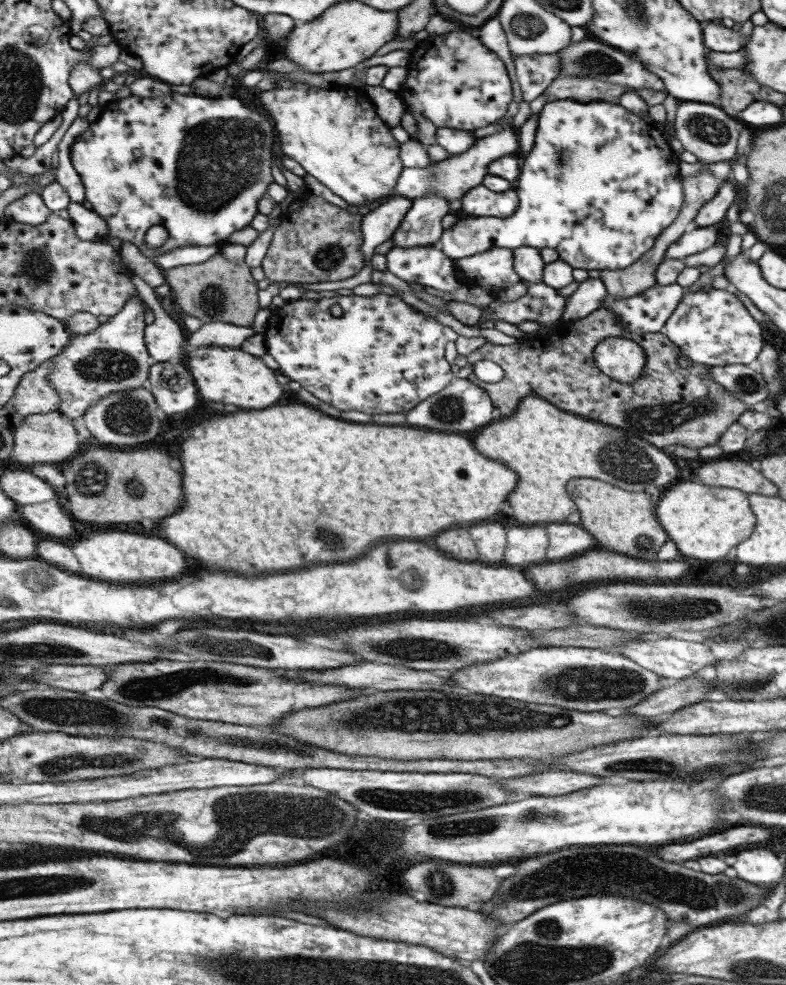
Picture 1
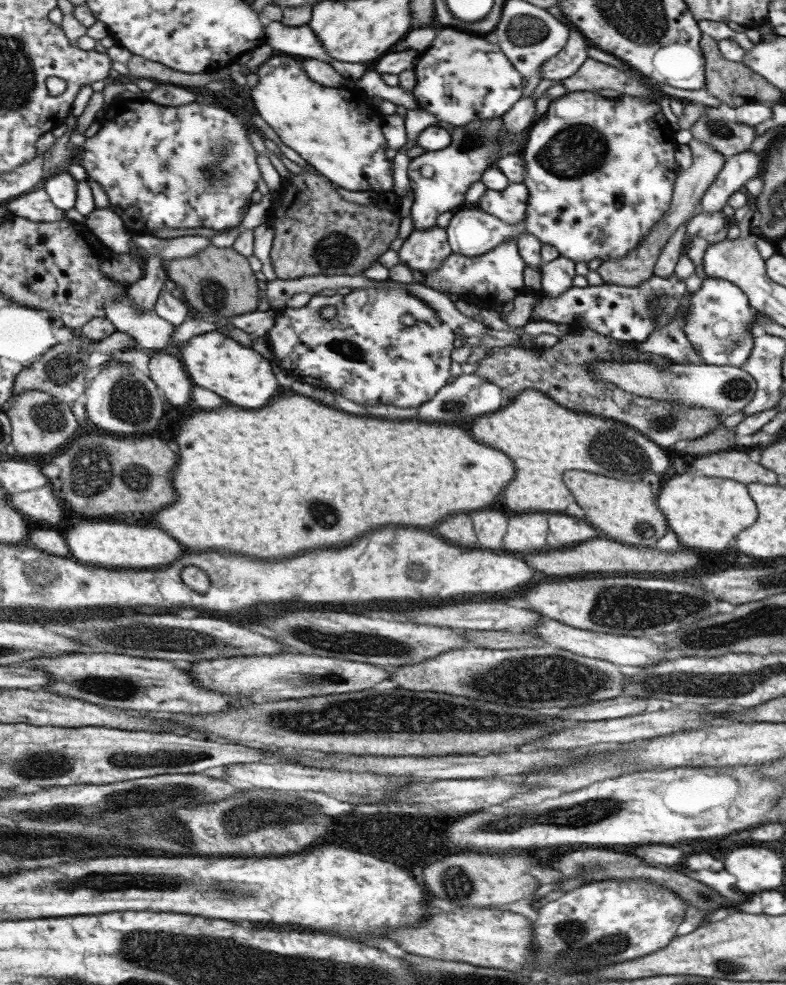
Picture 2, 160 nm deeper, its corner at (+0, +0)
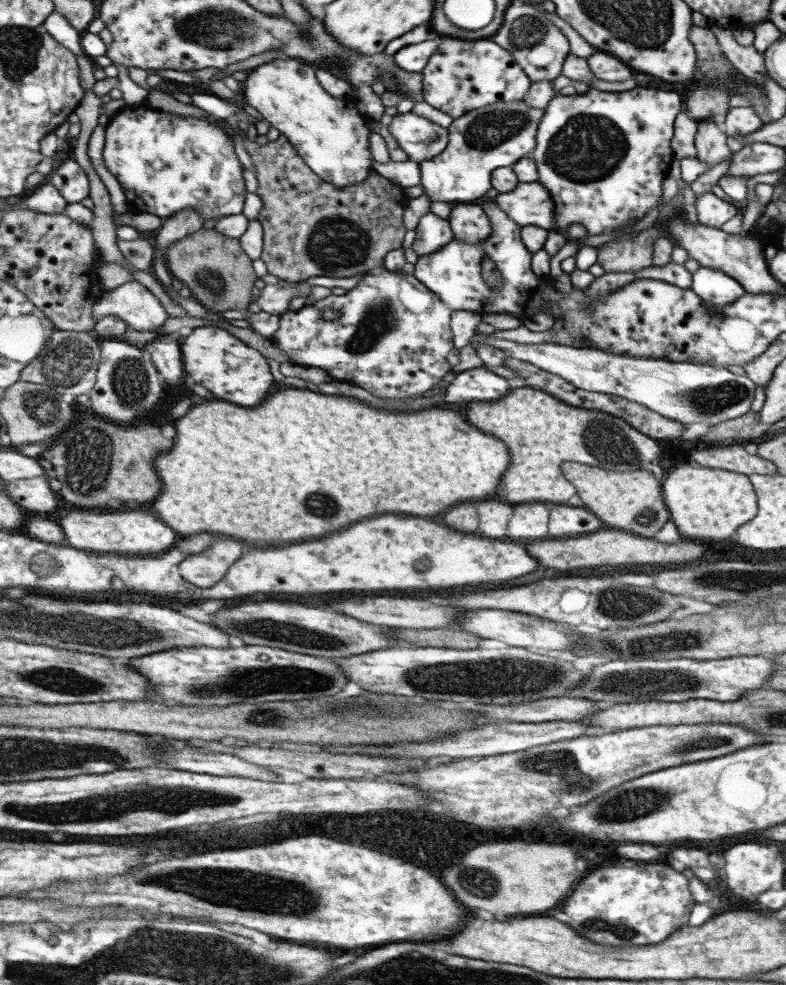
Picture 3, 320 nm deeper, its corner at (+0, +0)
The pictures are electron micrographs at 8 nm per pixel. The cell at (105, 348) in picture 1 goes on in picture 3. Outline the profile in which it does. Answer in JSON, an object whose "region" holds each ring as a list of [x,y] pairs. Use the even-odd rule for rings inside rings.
{"region":[[[187,209],[167,219],[155,237],[156,250],[161,252],[164,262],[167,264],[166,250],[169,246],[194,232],[200,231],[204,228],[204,224],[205,219],[197,209]]]}

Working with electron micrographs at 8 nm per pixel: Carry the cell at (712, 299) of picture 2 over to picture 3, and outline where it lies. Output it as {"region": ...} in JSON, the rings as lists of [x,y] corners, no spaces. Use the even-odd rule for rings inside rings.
{"region":[[[699,265],[691,278],[690,289],[713,311],[733,303],[744,293],[743,287],[734,278],[714,268]]]}

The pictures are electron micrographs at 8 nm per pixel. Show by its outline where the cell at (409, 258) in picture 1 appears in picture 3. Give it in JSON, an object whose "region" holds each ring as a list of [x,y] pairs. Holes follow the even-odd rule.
{"region":[[[430,210],[419,217],[415,230],[413,242],[409,247],[416,252],[417,256],[438,251],[454,237],[448,220],[439,218]]]}

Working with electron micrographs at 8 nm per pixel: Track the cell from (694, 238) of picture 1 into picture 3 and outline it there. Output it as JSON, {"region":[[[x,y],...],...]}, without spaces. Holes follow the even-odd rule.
{"region":[[[711,191],[698,194],[694,207],[699,224],[718,229],[735,215],[740,208],[739,205],[732,201],[727,202],[718,198]]]}

